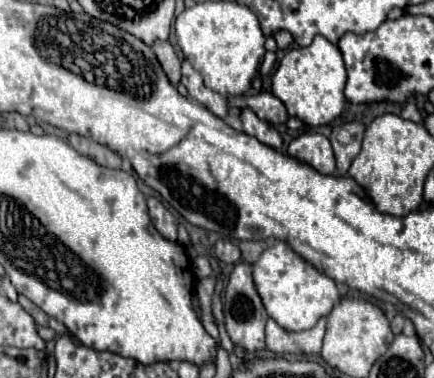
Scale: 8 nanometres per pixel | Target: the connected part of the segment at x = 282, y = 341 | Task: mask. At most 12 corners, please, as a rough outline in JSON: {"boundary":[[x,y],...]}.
{"boundary":[[327,319],[287,333],[267,321],[267,349],[279,355],[317,355]]}

